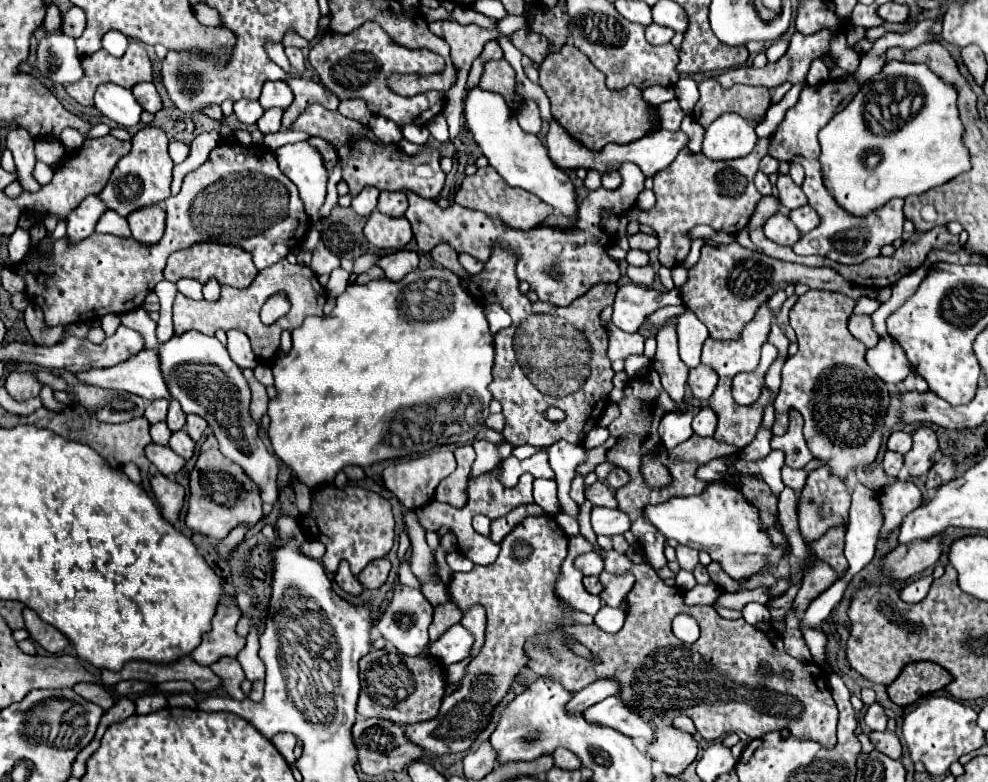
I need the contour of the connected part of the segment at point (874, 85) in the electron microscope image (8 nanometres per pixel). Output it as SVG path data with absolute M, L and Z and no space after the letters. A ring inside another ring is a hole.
M888 63L830 119L818 133L818 141L822 147L824 187L836 203L854 217L882 209L892 197L922 195L970 167L968 151L962 145L956 89L940 81L940 77L922 63ZM884 101L892 101L892 117L884 113ZM868 153L880 157L872 169L864 165Z

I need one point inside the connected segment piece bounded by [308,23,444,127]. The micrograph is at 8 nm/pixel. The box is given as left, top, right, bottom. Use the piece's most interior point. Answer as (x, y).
(358, 64)

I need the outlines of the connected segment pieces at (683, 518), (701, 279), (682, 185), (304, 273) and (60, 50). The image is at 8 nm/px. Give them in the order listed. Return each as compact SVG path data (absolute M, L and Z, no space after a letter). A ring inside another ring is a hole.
M714 483L700 495L672 497L658 505L646 505L644 517L666 537L692 549L706 551L718 561L732 579L752 575L764 565L764 555L772 555L772 563L778 565L782 549L770 543L768 531L762 527L758 511L744 499L744 495L728 485Z
M736 241L728 245L706 243L702 247L702 257L698 265L688 273L688 283L680 289L680 293L682 293L684 305L690 307L698 315L698 319L702 319L702 323L708 327L710 337L716 341L722 341L722 339L738 337L742 327L756 315L762 303L766 303L776 291L782 291L794 283L804 283L810 289L820 289L820 291L838 291L852 299L858 299L862 295L876 297L874 289L848 283L830 267L814 269L814 267L804 267L796 263L786 263L786 261L768 257L766 253L742 247Z
M758 139L752 153L730 161L712 161L702 153L692 153L688 147L684 147L670 167L654 175L656 207L652 211L633 208L626 217L629 222L640 221L650 225L658 233L658 259L662 265L676 267L684 261L691 248L688 234L694 225L710 225L716 231L728 231L732 235L748 225L748 219L762 197L754 187L754 175L760 159L768 155L768 147L768 139Z
M282 259L276 265L260 271L256 275L256 279L244 289L224 285L218 301L206 301L206 299L194 301L184 295L176 295L176 299L174 299L174 333L184 333L190 329L196 329L204 335L214 335L218 329L244 331L248 335L248 339L252 341L252 349L258 355L258 359L270 361L274 357L276 347L280 345L280 333L284 329L292 331L292 329L300 327L308 315L322 315L322 307L324 307L326 299L328 299L328 293L318 283L318 277L314 275L314 271L310 267L304 267L298 263L292 265L288 259ZM280 289L284 289L288 293L288 299L292 301L292 309L290 309L290 313L280 317L276 323L264 325L260 321L260 309L262 309L264 301Z
M56 31L48 37L44 37L38 45L38 61L36 69L42 75L48 75L52 83L70 83L80 79L82 67L80 67L80 53L74 45L74 39L64 35L62 31Z

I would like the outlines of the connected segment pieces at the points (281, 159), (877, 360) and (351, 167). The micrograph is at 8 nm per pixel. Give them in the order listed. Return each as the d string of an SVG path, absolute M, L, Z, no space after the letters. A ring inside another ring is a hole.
M300 141L294 145L284 145L274 153L280 171L298 187L306 215L312 223L316 223L320 219L320 209L326 201L328 181L328 173L324 169L324 161L318 149L308 145L308 141Z
M890 335L880 337L876 347L866 349L866 361L884 383L900 383L910 373L910 363L904 351Z
M320 105L308 107L290 127L292 131L304 131L312 137L320 137L328 141L336 153L338 161L342 165L342 179L348 183L350 193L356 195L360 189L372 185L376 189L384 191L412 191L424 199L436 199L444 187L444 171L440 169L440 153L436 149L426 149L420 155L406 155L400 147L396 145L384 145L380 143L374 133L364 127L362 123L348 119L340 115L338 111L328 111ZM372 145L372 151L368 147Z

